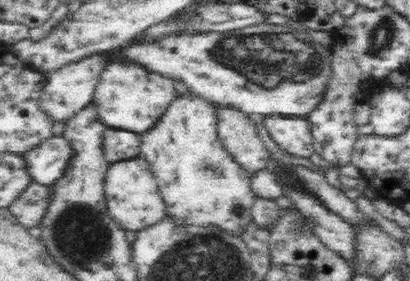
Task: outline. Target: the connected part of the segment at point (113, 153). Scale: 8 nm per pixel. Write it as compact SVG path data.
M107 127L102 137L102 148L106 160L111 164L121 159L137 157L140 152L141 136L133 131L121 131Z

